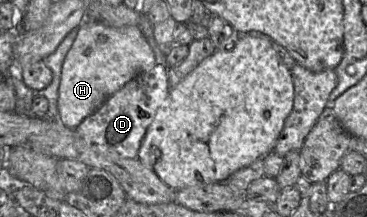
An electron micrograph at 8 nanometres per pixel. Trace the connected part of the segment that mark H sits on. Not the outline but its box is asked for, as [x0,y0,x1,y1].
[58,21,156,129]

